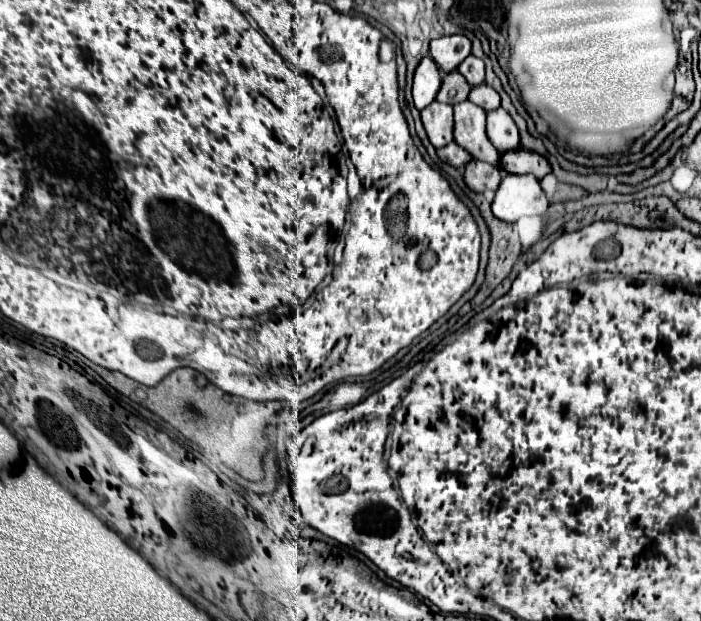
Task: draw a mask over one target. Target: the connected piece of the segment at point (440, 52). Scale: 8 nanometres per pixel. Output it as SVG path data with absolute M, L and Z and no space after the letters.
M449 35L431 41L431 57L443 73L451 73L471 53L471 41L465 35Z

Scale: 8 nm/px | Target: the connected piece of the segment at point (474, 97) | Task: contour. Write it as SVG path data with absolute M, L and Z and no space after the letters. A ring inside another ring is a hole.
M483 83L481 87L473 87L469 93L469 101L483 107L485 111L495 111L501 105L499 93L493 87L489 87L487 83Z

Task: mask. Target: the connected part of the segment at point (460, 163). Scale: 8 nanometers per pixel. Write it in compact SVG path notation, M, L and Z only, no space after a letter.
M449 143L449 145L441 147L441 149L437 149L437 155L439 155L441 161L447 161L449 165L453 165L453 167L457 167L457 169L463 169L463 167L473 159L473 157L471 157L463 147L459 147L457 143Z

